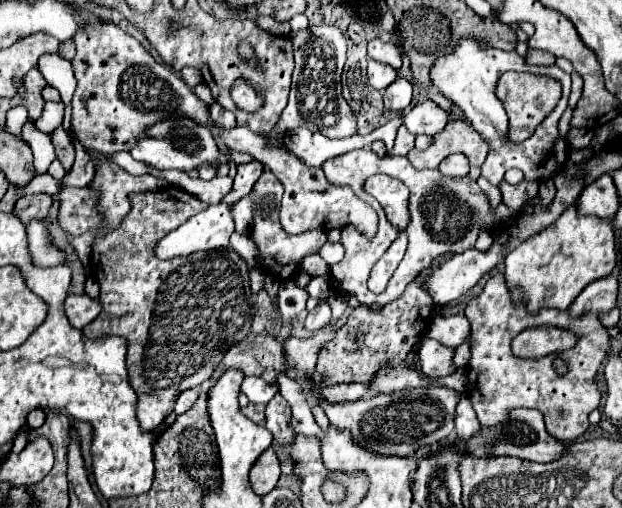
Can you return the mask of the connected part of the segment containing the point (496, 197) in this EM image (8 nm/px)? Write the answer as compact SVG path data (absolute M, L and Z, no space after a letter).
M483 176L478 178L477 183L482 191L487 195L491 206L495 208L502 200L499 188L490 184Z

